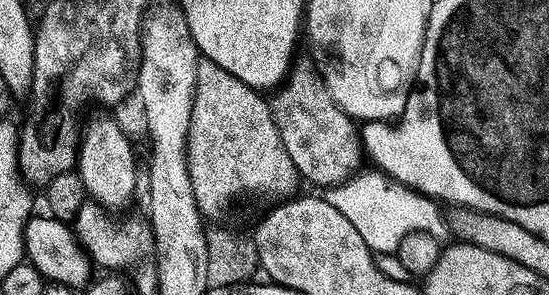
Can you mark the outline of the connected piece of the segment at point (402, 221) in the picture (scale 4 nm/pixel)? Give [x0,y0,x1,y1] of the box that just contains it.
[325,170,450,253]

